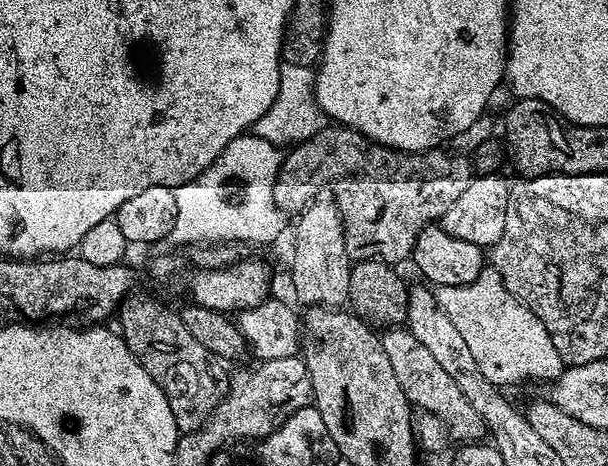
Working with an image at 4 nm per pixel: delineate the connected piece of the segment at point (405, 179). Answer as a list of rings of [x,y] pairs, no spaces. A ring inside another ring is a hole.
[[[327,124],[322,130],[316,132],[310,139],[304,139],[303,142],[297,143],[282,159],[282,166],[278,170],[278,179],[274,185],[274,203],[279,210],[283,212],[301,212],[306,209],[309,204],[319,197],[321,186],[330,186],[329,193],[332,195],[335,204],[338,206],[339,212],[342,214],[343,236],[346,241],[347,256],[354,262],[363,262],[364,260],[376,259],[378,262],[389,262],[391,264],[399,264],[411,257],[414,253],[414,245],[420,236],[420,232],[426,226],[437,223],[444,216],[444,212],[448,212],[448,208],[452,208],[453,202],[464,193],[464,188],[468,188],[472,177],[472,162],[469,157],[463,156],[461,153],[451,152],[446,148],[435,148],[432,150],[394,150],[391,146],[381,146],[378,142],[372,141],[368,136],[364,136],[360,132],[356,132],[347,126],[337,124]]]

